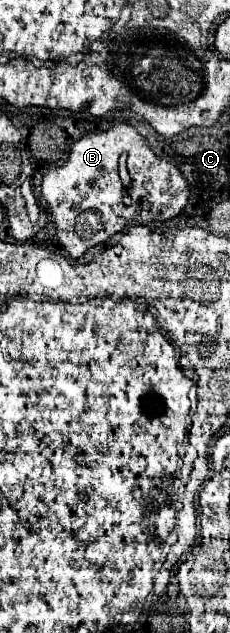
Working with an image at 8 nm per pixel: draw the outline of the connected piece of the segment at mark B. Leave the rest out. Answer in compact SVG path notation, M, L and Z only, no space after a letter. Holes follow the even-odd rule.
M127 123L116 124L106 131L100 131L100 134L88 134L74 140L68 160L44 174L42 194L54 218L58 240L72 258L80 258L96 244L104 244L133 220L139 223L171 220L180 214L190 198L188 182L182 178L178 168L162 159L158 165L158 157L150 150L146 139ZM121 152L128 154L128 172L132 178L128 188L128 194L132 196L132 204L129 205L122 204L124 188L118 176Z

